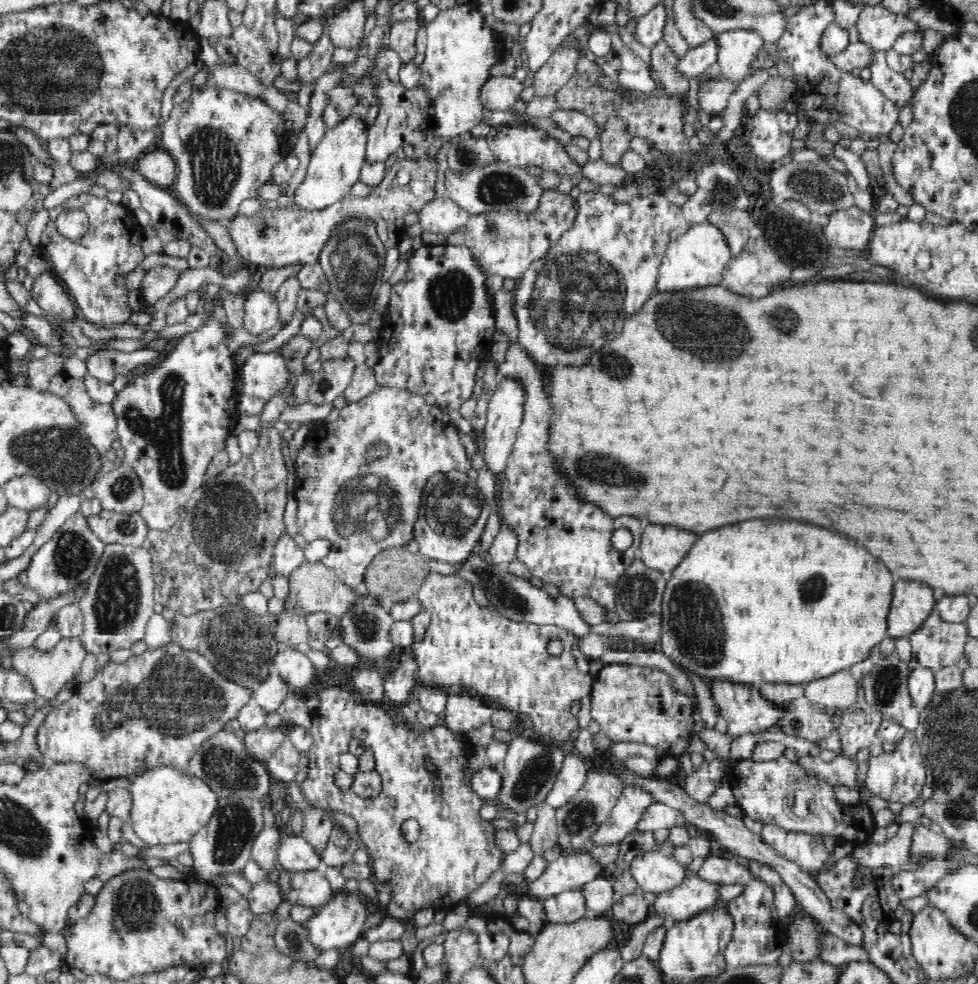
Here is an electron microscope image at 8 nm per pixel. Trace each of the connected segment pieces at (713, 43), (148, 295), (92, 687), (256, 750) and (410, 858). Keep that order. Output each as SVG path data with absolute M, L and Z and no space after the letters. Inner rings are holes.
M714 36L701 46L690 47L686 56L679 61L678 70L688 78L705 74L708 67L718 61L718 52L720 52L718 38Z
M156 267L148 271L138 289L142 303L152 307L176 286L178 278L180 271L174 267Z
M170 642L166 647L158 649L146 650L140 656L132 656L122 664L115 664L110 661L104 667L96 667L96 674L88 682L77 683L73 696L63 702L58 707L50 711L46 716L44 722L37 730L36 743L39 752L44 756L48 763L80 763L88 769L91 778L100 781L116 778L119 776L128 777L135 772L138 768L146 770L146 768L156 768L162 766L171 766L176 769L186 770L192 755L197 749L200 749L200 744L206 740L206 736L212 736L216 732L224 729L224 724L228 724L230 720L236 719L239 710L248 704L252 696L252 690L247 686L240 686L234 682L229 681L226 677L222 676L214 667L213 664L203 655L196 651L184 649L180 644Z
M267 726L241 735L247 752L259 761L267 761L284 738L287 737L284 736L281 727Z
M340 689L322 690L319 691L319 696L320 706L312 714L311 733L314 742L309 750L308 777L300 784L305 800L311 807L324 809L328 813L338 810L356 820L359 838L367 846L372 862L374 882L378 887L383 883L392 886L392 896L383 910L384 915L410 919L420 909L447 910L459 904L461 898L484 884L498 870L505 858L504 851L495 841L497 829L491 821L480 816L480 809L485 801L469 786L467 763L472 753L471 748L459 734L443 724L431 729L418 729L407 723L394 722L392 716L376 703L379 700L368 698L368 693L365 694L365 700L359 699L358 692ZM350 740L362 740L365 748L374 752L375 770L382 776L382 792L374 798L362 799L350 790L343 793L334 784L334 774L340 770L339 756L347 752ZM427 759L440 772L439 777L443 784L441 795L434 793L434 778L426 769ZM408 818L420 823L420 838L413 843L409 843L402 836L401 826Z

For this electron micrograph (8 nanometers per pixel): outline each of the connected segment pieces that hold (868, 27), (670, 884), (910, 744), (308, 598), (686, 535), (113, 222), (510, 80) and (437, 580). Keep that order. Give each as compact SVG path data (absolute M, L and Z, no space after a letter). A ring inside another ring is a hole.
M882 4L865 5L857 23L860 40L876 51L888 51L903 33L917 31L918 23L890 12Z
M659 850L638 853L632 861L631 873L644 892L655 892L656 894L668 892L680 886L689 875L687 867L682 866L673 856L666 856Z
M907 731L905 737L896 744L895 749L883 752L875 757L869 758L868 774L864 780L864 788L870 790L870 795L886 799L890 803L908 804L920 798L922 788L927 784L921 747L916 741L913 731Z
M304 562L300 568L296 568L290 578L287 578L290 585L288 598L285 600L285 610L294 614L306 615L310 612L324 612L342 618L345 612L348 612L360 599L368 597L368 594L362 590L350 588L342 583L338 576L323 566L321 562Z
M646 524L637 556L646 567L658 570L670 578L694 542L696 536L692 532L680 530L676 526Z
M87 193L72 195L65 203L49 211L50 220L41 234L38 248L48 262L48 268L63 283L78 309L79 318L99 327L121 325L129 322L132 308L128 306L126 276L144 260L140 242L141 228L137 227L133 213L122 203L114 204L107 197ZM82 209L89 218L88 232L81 239L70 240L62 236L55 225L57 214ZM122 276L122 280L118 280Z
M490 77L482 86L480 92L483 108L486 108L488 111L511 110L524 88L523 84L520 84L518 78L515 77Z
M428 572L423 583L419 585L415 597L422 608L431 611L429 628L421 642L415 642L407 653L416 661L419 682L424 687L457 691L473 697L490 696L495 706L514 714L526 714L532 722L534 732L538 732L544 743L561 746L570 740L572 732L578 727L578 718L570 714L570 706L574 700L580 700L591 694L594 675L582 671L577 665L577 658L572 654L579 640L573 633L555 625L538 625L530 622L510 620L500 615L494 606L478 605L472 594L473 586L460 576L444 576L436 572ZM550 640L560 640L564 652L552 656L546 652Z

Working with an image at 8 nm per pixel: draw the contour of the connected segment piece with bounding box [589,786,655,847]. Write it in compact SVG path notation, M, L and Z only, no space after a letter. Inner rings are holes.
M625 786L622 796L611 810L611 815L590 836L589 842L594 842L593 846L596 847L618 845L630 831L637 829L643 812L654 802L652 795L644 790Z

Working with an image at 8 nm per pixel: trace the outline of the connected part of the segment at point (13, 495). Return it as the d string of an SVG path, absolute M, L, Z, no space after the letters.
M24 475L9 480L3 486L8 506L24 510L30 514L44 504L48 504L50 497L50 487L38 478Z

